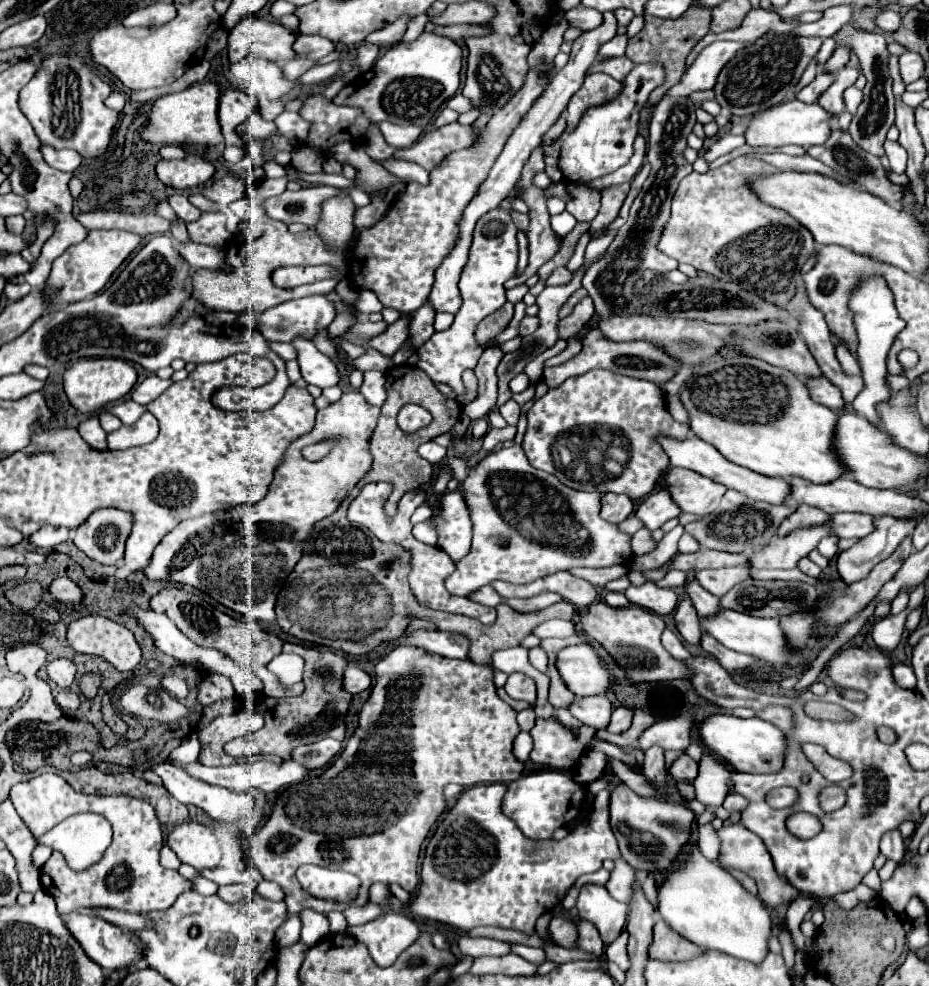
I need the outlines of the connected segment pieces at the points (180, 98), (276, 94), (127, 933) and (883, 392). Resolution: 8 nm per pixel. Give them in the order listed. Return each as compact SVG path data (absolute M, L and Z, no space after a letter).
M197 82L181 92L173 92L157 98L151 106L151 122L143 130L143 138L155 146L181 144L181 146L211 148L221 144L223 136L217 120L219 98L221 98L221 88L213 82Z
M245 56L243 62L231 64L229 72L239 84L253 92L263 118L273 120L283 112L285 102L279 98L293 88L293 82L283 80L279 64L257 56Z
M73 912L71 916L63 916L63 920L67 920L71 934L79 940L79 944L83 944L83 950L105 970L119 970L119 968L129 968L131 964L135 964L137 960L143 958L143 944L135 938L135 934L131 930L123 930L99 916L89 916L89 914L81 914L81 912Z
M871 276L871 278L863 280L861 288L851 296L849 306L855 312L855 328L857 328L857 336L859 336L857 360L861 364L861 374L865 380L865 390L855 398L855 402L851 406L855 412L863 414L871 424L879 426L879 416L875 412L875 404L879 404L879 400L887 400L887 396L891 396L891 390L885 382L885 376L887 376L885 358L887 358L887 352L889 352L895 336L903 330L905 324L895 310L891 290L887 288L885 280L879 276Z

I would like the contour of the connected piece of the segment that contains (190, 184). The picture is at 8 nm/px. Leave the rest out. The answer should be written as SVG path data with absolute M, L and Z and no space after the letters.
M185 156L181 160L159 160L155 164L157 178L175 190L189 190L205 184L215 168L201 156Z

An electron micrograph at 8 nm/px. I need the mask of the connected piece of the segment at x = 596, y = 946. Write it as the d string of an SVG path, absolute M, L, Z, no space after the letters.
M581 920L577 924L577 928L579 928L579 948L601 956L603 954L603 942L601 942L601 936L599 936L597 928L587 920Z

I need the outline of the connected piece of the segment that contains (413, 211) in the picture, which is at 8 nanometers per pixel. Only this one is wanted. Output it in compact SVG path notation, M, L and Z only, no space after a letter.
M529 70L523 88L511 98L511 104L507 104L503 112L491 116L471 148L445 156L443 162L429 172L427 186L409 182L379 224L353 234L355 246L351 248L349 272L357 288L375 292L385 308L395 308L401 314L411 314L427 302L435 282L435 270L459 240L459 222L465 206L477 194L505 142L545 86L547 80L543 80L539 72Z

